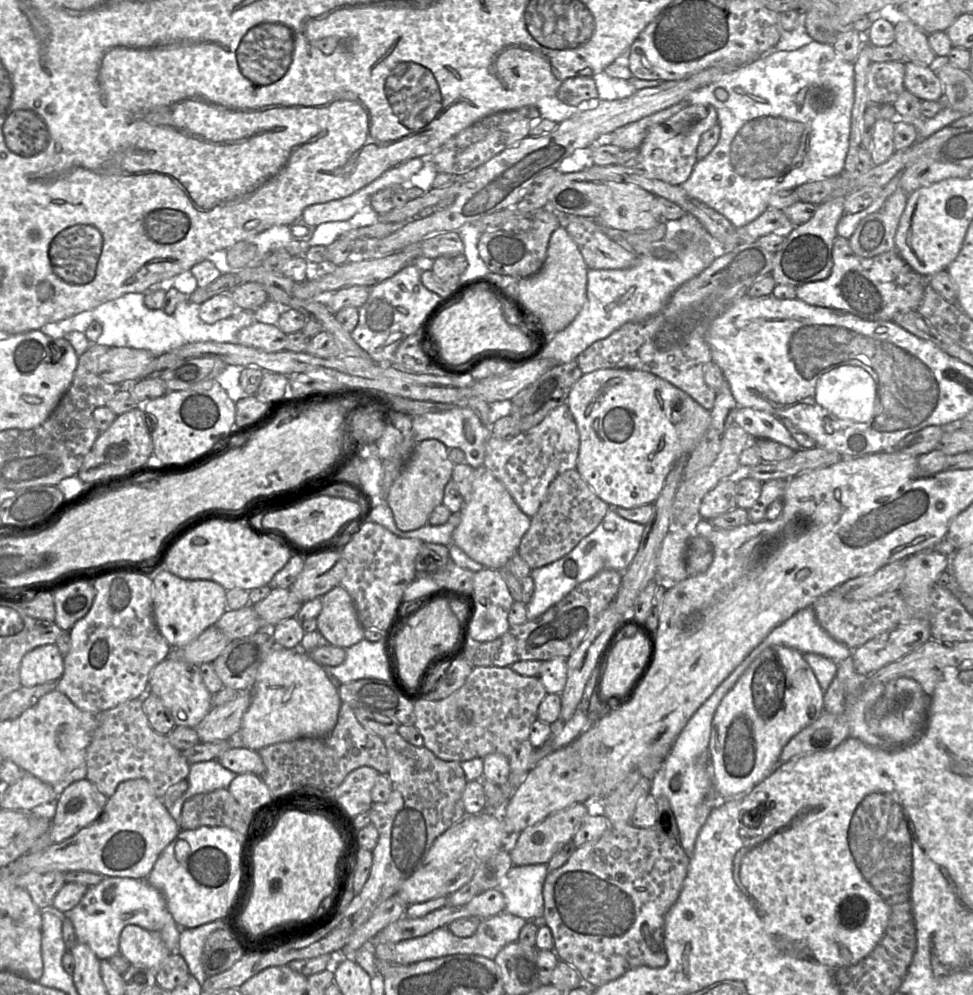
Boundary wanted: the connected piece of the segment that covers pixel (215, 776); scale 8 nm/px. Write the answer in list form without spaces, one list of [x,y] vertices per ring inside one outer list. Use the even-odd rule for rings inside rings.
[[[218,760],[198,762],[190,765],[187,777],[189,787],[186,792],[168,809],[178,826],[181,823],[182,806],[194,795],[228,789],[237,774],[223,767]]]

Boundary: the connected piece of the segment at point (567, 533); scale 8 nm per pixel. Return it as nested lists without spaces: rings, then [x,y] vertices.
[[[576,469],[565,471],[550,484],[538,512],[531,518],[518,553],[531,569],[557,561],[600,524],[609,508],[609,504],[594,493]]]

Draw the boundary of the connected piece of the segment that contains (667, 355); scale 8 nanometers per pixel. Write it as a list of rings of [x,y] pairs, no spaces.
[[[757,242],[738,245],[733,251],[717,257],[699,275],[681,285],[672,295],[666,306],[656,315],[643,321],[627,322],[609,337],[599,340],[582,352],[578,366],[584,374],[601,369],[630,369],[649,372],[668,381],[691,396],[703,408],[711,411],[717,394],[706,384],[706,366],[713,362],[707,341],[712,322],[722,315],[737,299],[745,296],[751,286],[766,275],[771,275],[775,253],[761,247]]]

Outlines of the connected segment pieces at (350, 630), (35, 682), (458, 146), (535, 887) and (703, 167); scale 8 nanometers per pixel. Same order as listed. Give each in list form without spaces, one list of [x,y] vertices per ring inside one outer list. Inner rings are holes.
[[[340,585],[321,597],[322,610],[317,616],[317,630],[330,645],[348,648],[364,639],[356,608],[349,593]]]
[[[56,644],[39,646],[27,652],[20,664],[20,683],[33,687],[57,683],[64,672],[64,656]]]
[[[535,105],[487,116],[453,136],[437,150],[431,156],[433,166],[438,174],[453,174],[459,178],[528,137],[539,119],[541,114]]]
[[[542,863],[512,866],[497,887],[505,898],[505,911],[526,921],[543,916],[542,890],[548,873]]]
[[[811,41],[809,44],[793,51],[777,51],[770,55],[762,55],[759,59],[744,65],[734,71],[725,73],[715,82],[692,91],[686,101],[689,105],[712,105],[718,116],[717,124],[721,128],[716,146],[703,159],[697,161],[688,180],[681,184],[686,193],[722,214],[735,228],[740,228],[755,220],[769,208],[769,200],[776,193],[795,188],[819,180],[825,180],[839,175],[843,169],[850,144],[851,117],[854,105],[854,66],[853,62],[843,59],[832,45]],[[723,89],[728,97],[720,101],[715,92]]]

